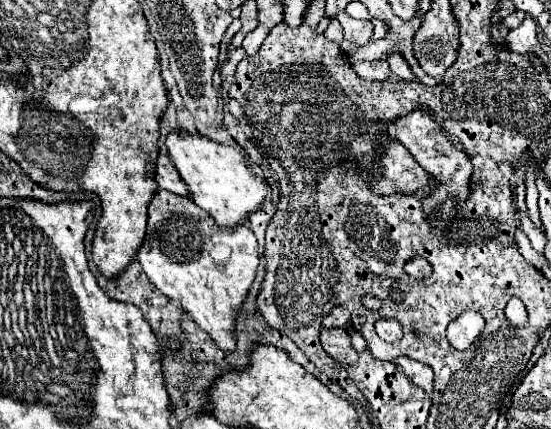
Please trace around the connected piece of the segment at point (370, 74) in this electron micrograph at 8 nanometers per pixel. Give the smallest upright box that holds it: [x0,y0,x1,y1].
[353,61,391,81]

